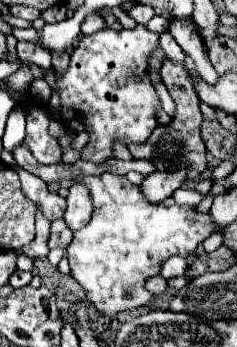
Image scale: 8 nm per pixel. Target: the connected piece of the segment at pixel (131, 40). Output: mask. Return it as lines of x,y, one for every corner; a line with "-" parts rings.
138,25
136,29
128,31
114,31
110,27
84,37
78,47
72,53
70,59
70,67
64,73
62,79
56,81
58,91
60,91
60,99
62,99
62,121
72,129
72,131
82,131
84,127
90,131
90,143
84,147
82,159
100,163
104,159
112,157
112,145
114,141
122,141
122,143
142,143
150,137
152,129
158,125
156,121
156,107
160,107
158,95
154,91
154,87
150,85
148,79
148,53
152,51
152,47
156,45
158,35
152,31
146,31
144,25

